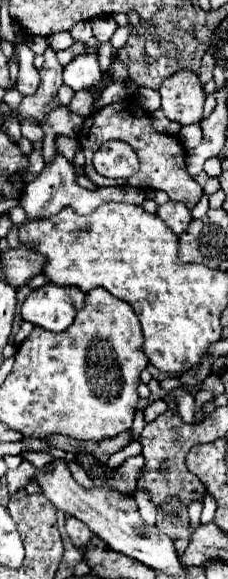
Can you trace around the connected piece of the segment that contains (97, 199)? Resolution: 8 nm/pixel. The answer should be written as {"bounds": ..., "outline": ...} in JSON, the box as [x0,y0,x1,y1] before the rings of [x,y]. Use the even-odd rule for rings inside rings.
{"bounds":[20,153,146,221],"outline":[[[56,153],[54,159],[48,165],[44,165],[42,173],[26,185],[20,205],[26,211],[26,221],[30,221],[30,219],[48,219],[50,215],[56,215],[58,211],[62,211],[62,207],[70,207],[78,215],[88,215],[94,209],[98,209],[102,203],[108,203],[108,201],[142,205],[144,199],[146,199],[146,193],[140,189],[134,189],[134,187],[102,187],[98,191],[88,191],[88,189],[80,187],[76,181],[76,171],[74,171],[72,163],[64,155]]]}

